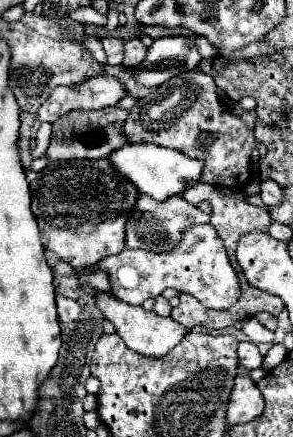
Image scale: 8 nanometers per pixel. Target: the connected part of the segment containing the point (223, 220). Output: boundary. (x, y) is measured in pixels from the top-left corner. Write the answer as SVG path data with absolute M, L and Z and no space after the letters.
M191 184L183 198L189 202L207 200L213 208L211 226L217 230L219 238L225 244L229 262L235 266L235 240L251 232L251 214L269 214L265 208L247 204L241 194L227 194L227 188L211 184Z

